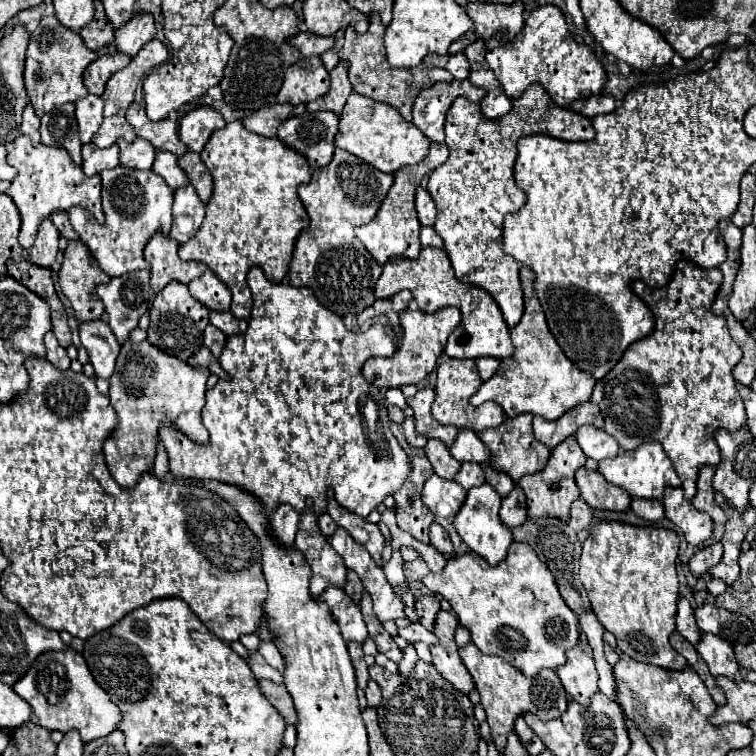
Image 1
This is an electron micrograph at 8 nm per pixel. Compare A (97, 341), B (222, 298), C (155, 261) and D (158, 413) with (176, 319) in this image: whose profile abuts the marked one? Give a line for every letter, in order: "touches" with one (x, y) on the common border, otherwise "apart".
A: apart
B: touches (197, 299)
C: touches (170, 283)
D: touches (164, 351)

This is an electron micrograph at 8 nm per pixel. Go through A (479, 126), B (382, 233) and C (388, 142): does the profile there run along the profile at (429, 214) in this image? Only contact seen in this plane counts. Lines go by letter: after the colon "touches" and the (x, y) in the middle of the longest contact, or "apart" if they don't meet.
A: touches (435, 206)
B: touches (415, 208)
C: apart

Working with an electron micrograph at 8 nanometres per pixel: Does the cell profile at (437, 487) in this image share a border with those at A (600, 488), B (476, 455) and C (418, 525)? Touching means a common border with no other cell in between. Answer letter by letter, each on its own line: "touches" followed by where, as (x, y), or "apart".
A: apart
B: apart
C: touches (423, 500)

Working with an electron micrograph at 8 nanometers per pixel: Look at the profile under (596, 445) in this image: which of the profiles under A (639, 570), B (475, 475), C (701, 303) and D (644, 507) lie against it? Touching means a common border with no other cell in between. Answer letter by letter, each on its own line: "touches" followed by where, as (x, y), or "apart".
A: apart
B: apart
C: touches (613, 437)
D: apart

